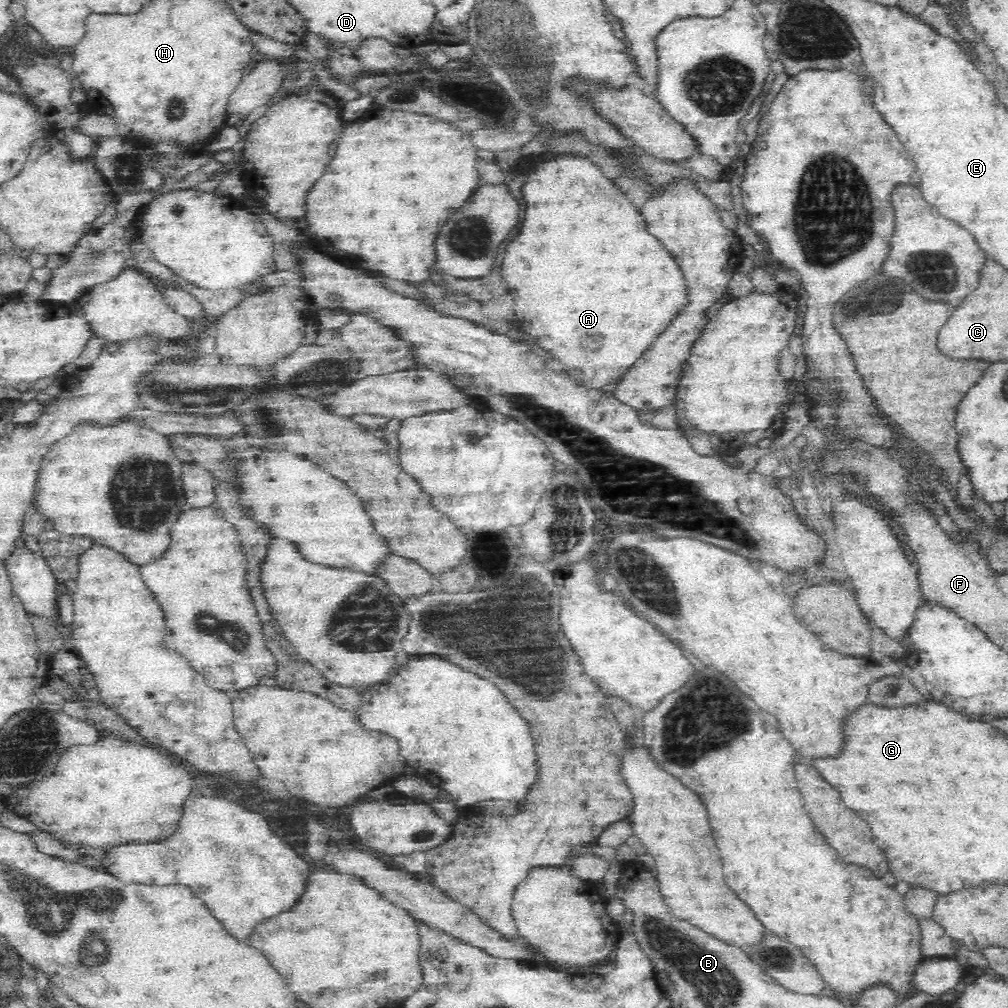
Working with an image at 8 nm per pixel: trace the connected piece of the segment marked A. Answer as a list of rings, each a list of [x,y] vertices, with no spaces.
[[[560,153],[546,162],[527,162],[524,165],[527,169],[524,172],[530,172],[530,178],[524,186],[524,198],[528,202],[526,220],[516,240],[512,240],[506,248],[504,264],[502,264],[502,280],[508,284],[508,292],[514,298],[513,320],[520,322],[522,330],[536,340],[536,345],[550,352],[552,358],[560,362],[562,368],[566,368],[566,376],[574,376],[576,384],[582,385],[582,388],[603,390],[607,389],[606,386],[615,385],[614,382],[620,379],[618,376],[622,376],[622,372],[626,372],[626,368],[630,368],[638,360],[638,356],[642,356],[648,344],[652,344],[654,338],[660,336],[662,328],[666,328],[666,324],[678,314],[678,308],[686,304],[686,288],[684,288],[684,280],[682,280],[682,272],[678,264],[672,260],[670,253],[662,248],[662,244],[658,244],[658,240],[654,240],[646,232],[646,224],[642,216],[636,212],[630,200],[624,198],[620,190],[616,190],[619,187],[610,182],[612,179],[606,178],[594,163],[582,158],[574,158],[572,154]]]

